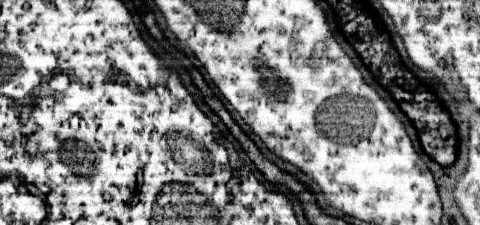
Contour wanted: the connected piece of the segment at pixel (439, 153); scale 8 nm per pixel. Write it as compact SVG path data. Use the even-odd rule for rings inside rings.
M444 142L444 144L438 146L436 150L428 150L428 152L430 152L430 156L432 156L438 164L450 166L450 164L456 160L456 146L454 146L454 150L452 150L450 144L452 144L452 142ZM440 148L442 148L442 150L440 150Z

